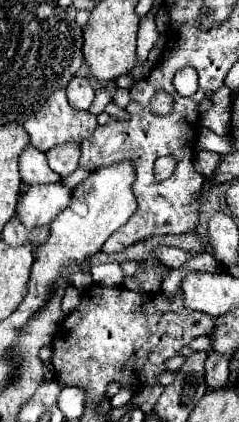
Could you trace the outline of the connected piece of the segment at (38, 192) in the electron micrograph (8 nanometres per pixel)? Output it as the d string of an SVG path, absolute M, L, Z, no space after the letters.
M65 181L29 187L17 205L19 219L29 227L49 227L49 223L61 213L71 201L73 189Z

